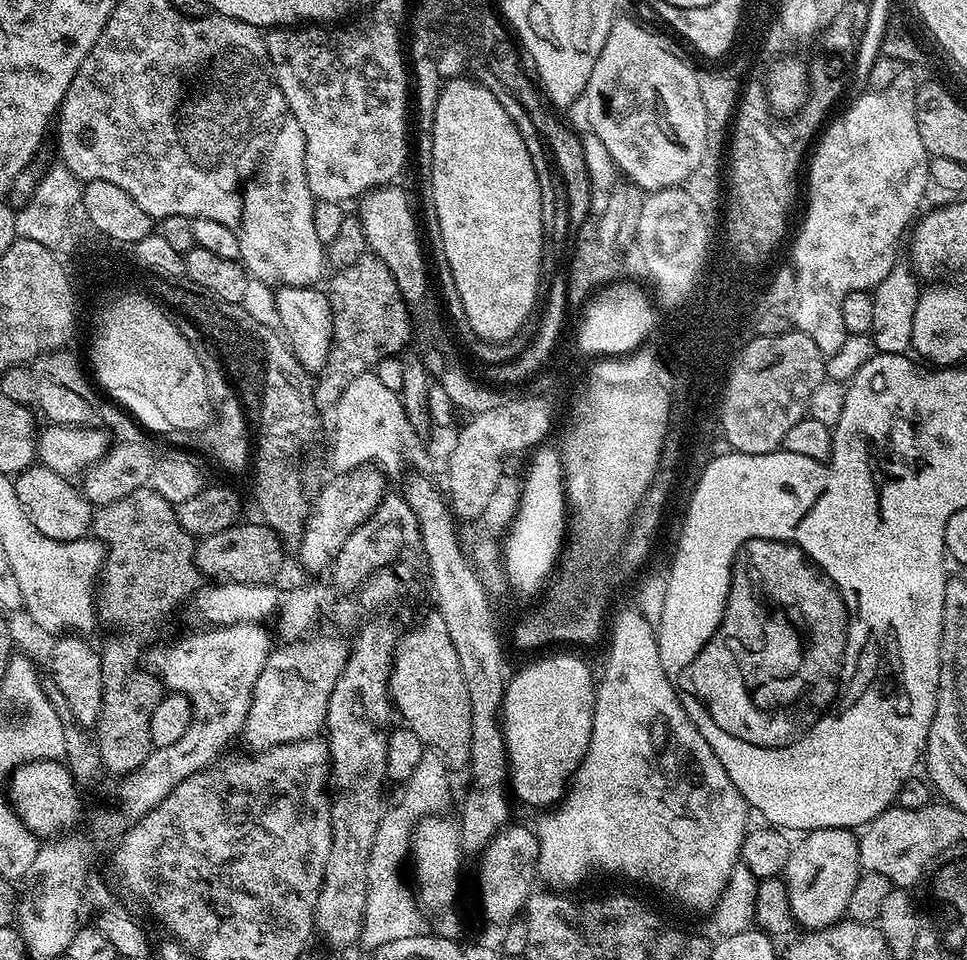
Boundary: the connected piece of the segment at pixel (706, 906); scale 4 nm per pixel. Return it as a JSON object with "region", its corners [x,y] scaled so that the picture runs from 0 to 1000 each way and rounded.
{"region":[[[650,631],[645,633],[637,642],[637,647],[632,647],[633,672],[629,675],[629,688],[624,689],[625,704],[618,708],[616,715],[616,730],[614,731],[614,756],[610,765],[610,773],[602,794],[596,799],[596,807],[592,809],[583,832],[570,844],[564,845],[563,850],[555,858],[552,866],[558,882],[558,895],[556,897],[556,913],[564,917],[566,924],[571,927],[592,927],[595,921],[603,919],[607,913],[615,908],[630,908],[633,913],[646,913],[649,917],[659,917],[662,921],[671,921],[678,929],[700,938],[707,946],[717,946],[720,950],[735,951],[745,932],[749,930],[751,919],[755,910],[760,906],[765,896],[765,886],[769,876],[770,867],[775,866],[774,850],[776,843],[774,836],[767,831],[765,824],[755,815],[755,806],[743,794],[738,781],[734,781],[734,773],[722,765],[718,752],[709,744],[707,736],[703,734],[701,723],[689,706],[689,698],[685,698],[685,685],[683,684],[683,669],[679,655],[664,642],[660,633]]]}

